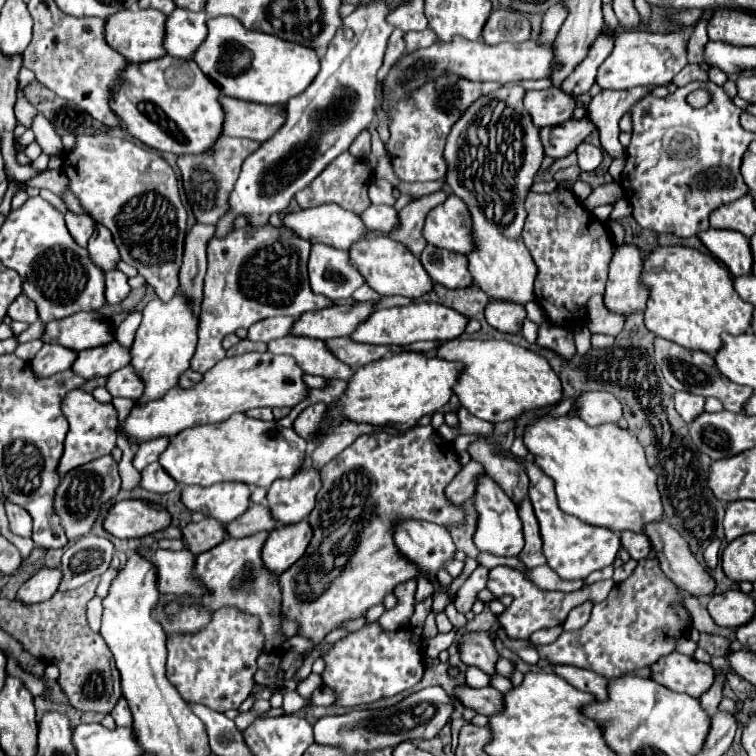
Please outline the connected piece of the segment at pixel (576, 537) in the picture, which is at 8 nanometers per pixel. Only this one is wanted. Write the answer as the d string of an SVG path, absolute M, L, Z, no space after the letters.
M534 463L526 465L526 473L530 477L528 497L534 505L534 513L540 523L546 565L554 569L562 579L586 579L592 571L612 565L620 549L620 537L610 529L596 529L596 525L584 525L582 521L576 521L576 517L564 513L558 507L552 479L544 475Z

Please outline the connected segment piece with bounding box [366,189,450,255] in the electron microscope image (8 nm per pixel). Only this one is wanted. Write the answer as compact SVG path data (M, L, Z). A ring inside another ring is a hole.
M448 189L444 191L438 191L438 193L432 193L432 195L426 195L418 201L412 201L408 203L400 213L400 225L396 229L396 233L380 233L380 231L372 231L368 229L366 237L376 237L376 235L386 235L386 237L392 237L394 241L400 241L402 245L408 245L408 249L412 249L412 253L420 255L422 249L426 247L426 239L422 237L422 225L424 225L424 219L428 215L430 209L434 209L436 205L440 205L446 197L450 195Z

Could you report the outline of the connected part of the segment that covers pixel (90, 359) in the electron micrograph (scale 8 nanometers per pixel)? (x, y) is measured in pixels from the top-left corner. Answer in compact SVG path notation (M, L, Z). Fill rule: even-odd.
M112 341L102 347L80 351L72 369L76 375L80 375L84 379L108 377L114 371L126 367L130 363L130 359L132 359L130 349L122 347L118 341Z

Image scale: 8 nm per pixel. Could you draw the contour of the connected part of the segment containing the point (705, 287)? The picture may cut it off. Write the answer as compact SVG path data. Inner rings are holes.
M682 245L654 247L644 257L640 281L650 291L644 325L656 337L714 355L716 349L722 347L720 335L724 331L730 335L742 335L750 327L754 307L736 297L728 269L712 255Z

